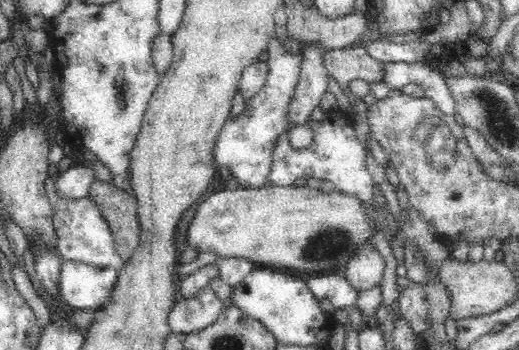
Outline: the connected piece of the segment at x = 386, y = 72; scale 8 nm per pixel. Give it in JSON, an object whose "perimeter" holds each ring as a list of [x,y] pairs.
{"perimeter":[[[384,63],[382,67],[385,85],[392,90],[399,90],[408,83],[416,83],[424,90],[424,97],[435,102],[438,110],[445,116],[455,116],[457,107],[445,78],[430,63]]]}

